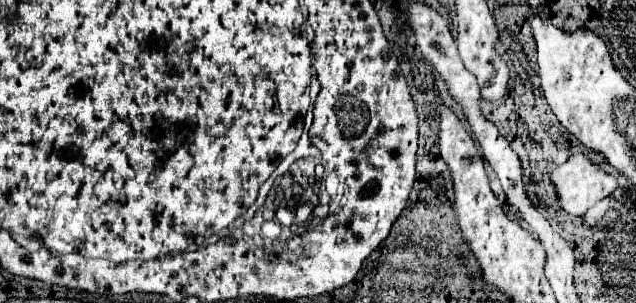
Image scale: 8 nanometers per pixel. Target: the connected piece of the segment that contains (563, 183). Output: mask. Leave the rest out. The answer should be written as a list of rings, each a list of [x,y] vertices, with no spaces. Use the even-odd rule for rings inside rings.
[[[572,154],[562,166],[558,166],[550,174],[550,182],[556,190],[558,206],[562,210],[566,210],[568,214],[572,214],[572,216],[584,216],[590,206],[594,206],[602,198],[610,196],[616,188],[616,178],[612,174],[606,174],[600,166],[594,166],[588,160],[588,156],[584,156],[584,154]]]

